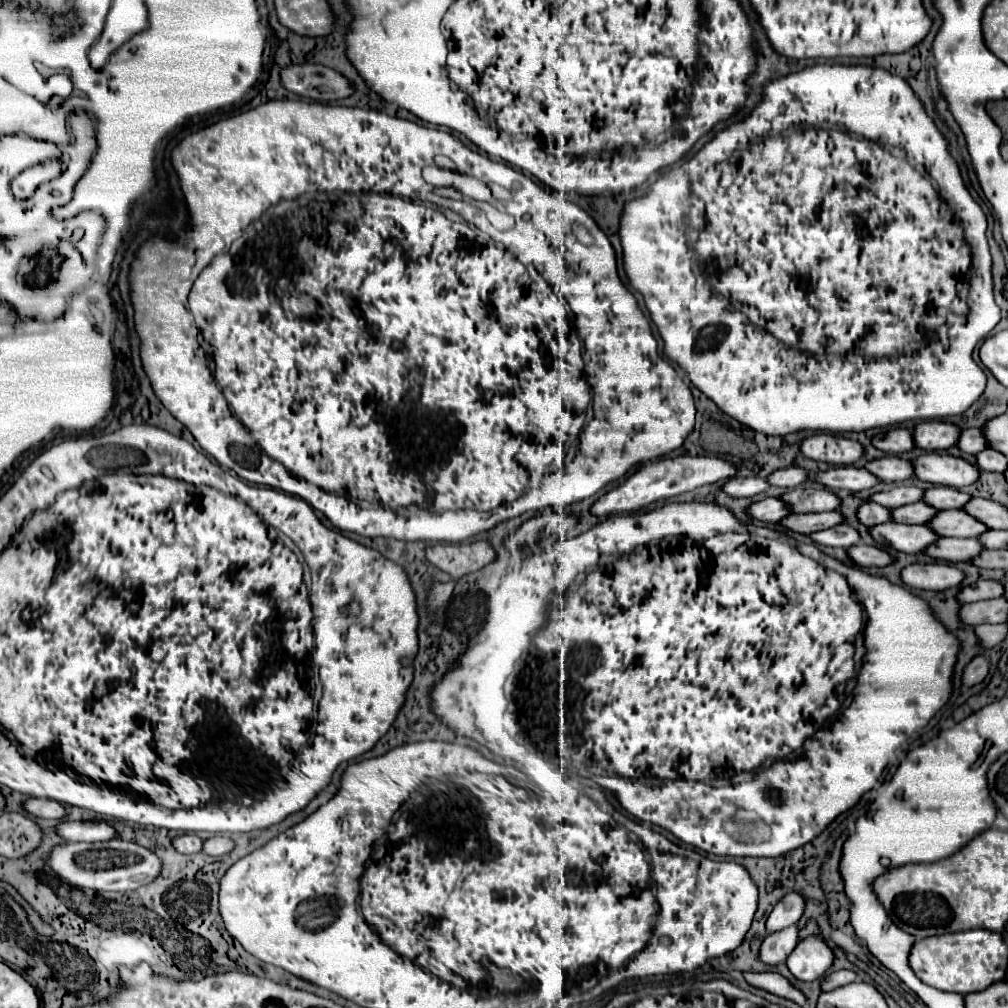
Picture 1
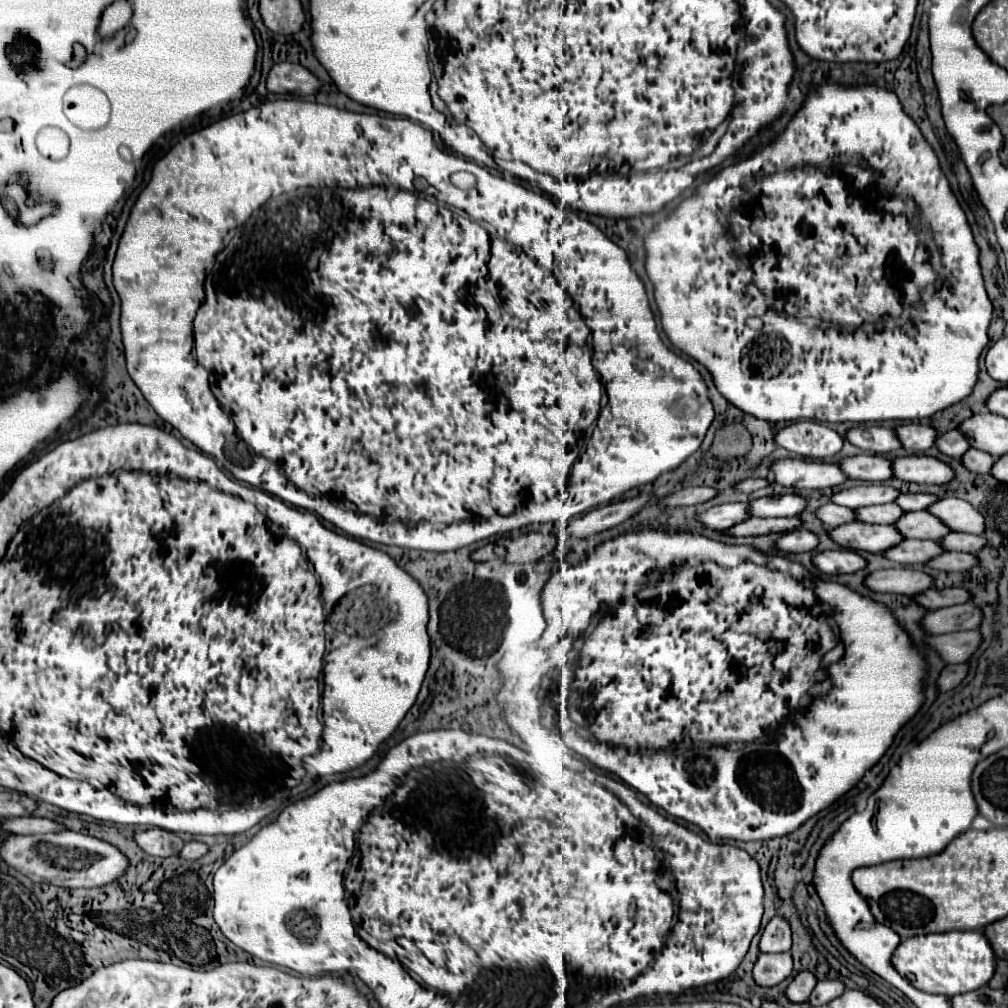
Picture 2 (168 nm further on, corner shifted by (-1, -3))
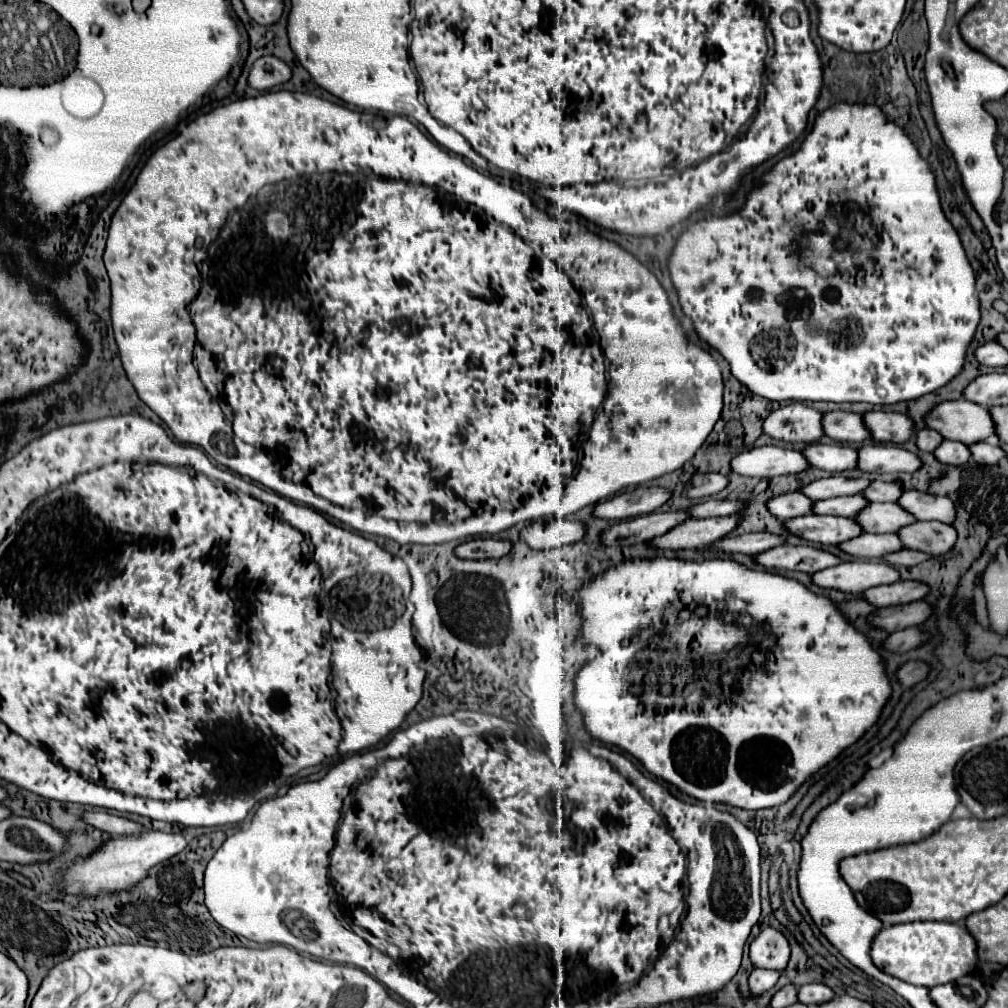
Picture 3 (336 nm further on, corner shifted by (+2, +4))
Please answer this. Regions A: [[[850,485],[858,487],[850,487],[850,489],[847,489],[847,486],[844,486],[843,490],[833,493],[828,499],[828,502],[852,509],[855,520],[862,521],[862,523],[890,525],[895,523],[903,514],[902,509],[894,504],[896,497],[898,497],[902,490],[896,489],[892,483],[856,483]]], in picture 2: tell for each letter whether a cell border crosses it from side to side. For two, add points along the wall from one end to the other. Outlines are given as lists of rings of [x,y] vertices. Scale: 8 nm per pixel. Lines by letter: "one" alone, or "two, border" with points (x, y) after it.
A: two, border (893, 502), (858, 506), (852, 509)

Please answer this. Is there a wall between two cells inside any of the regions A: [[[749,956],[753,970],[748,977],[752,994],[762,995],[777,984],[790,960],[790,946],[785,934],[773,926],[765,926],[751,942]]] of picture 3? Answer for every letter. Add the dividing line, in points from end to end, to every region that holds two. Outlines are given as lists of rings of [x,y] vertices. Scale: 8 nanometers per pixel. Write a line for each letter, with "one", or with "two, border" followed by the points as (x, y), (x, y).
A: two, border (754, 967), (768, 967), (781, 971)

